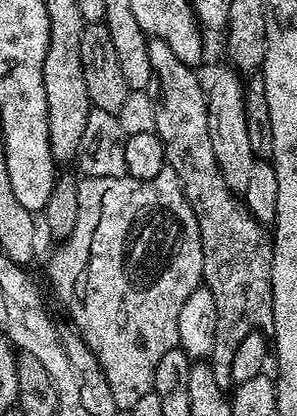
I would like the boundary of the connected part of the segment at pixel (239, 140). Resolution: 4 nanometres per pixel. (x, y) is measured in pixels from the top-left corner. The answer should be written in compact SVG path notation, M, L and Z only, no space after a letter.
M223 66L217 69L212 84L209 82L206 87L210 145L214 145L214 157L226 185L234 192L243 193L250 182L250 172L258 161L254 149L250 149L250 133L246 129L246 83L231 66Z

